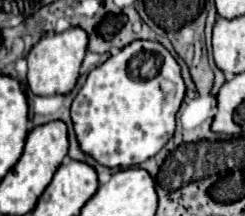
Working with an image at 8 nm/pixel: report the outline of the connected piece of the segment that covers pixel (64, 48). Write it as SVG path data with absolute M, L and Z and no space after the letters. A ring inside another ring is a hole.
M70 27L64 33L54 33L42 37L28 53L28 85L36 95L56 95L70 93L78 81L78 71L88 49L88 35L80 27Z

